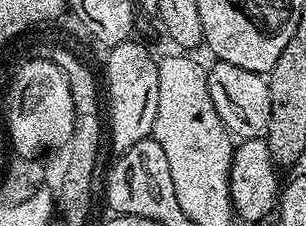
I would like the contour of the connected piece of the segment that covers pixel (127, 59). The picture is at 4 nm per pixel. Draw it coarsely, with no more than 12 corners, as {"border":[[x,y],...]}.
{"border":[[137,39],[112,46],[107,129],[115,148],[152,134],[159,61]]}

